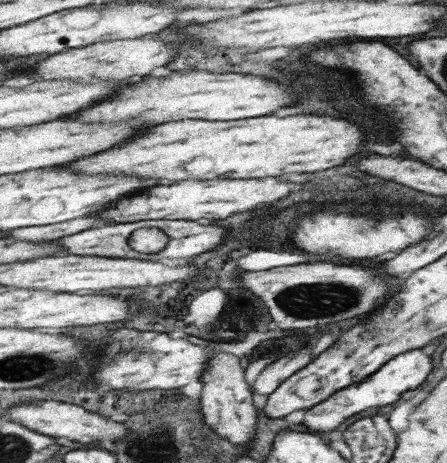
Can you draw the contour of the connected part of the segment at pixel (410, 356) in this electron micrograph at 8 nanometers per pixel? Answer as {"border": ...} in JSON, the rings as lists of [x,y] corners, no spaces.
{"border":[[[420,349],[400,353],[390,358],[388,363],[384,364],[376,373],[364,379],[364,381],[352,385],[347,389],[337,391],[333,396],[326,399],[326,401],[322,401],[322,403],[307,410],[303,416],[302,423],[308,429],[311,429],[312,432],[334,431],[334,429],[338,429],[352,415],[364,413],[366,409],[386,407],[386,405],[398,401],[400,393],[416,389],[426,379],[428,373],[430,373],[430,357],[424,355]]]}

